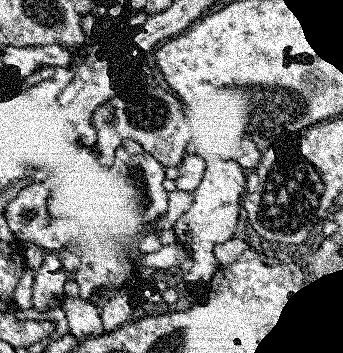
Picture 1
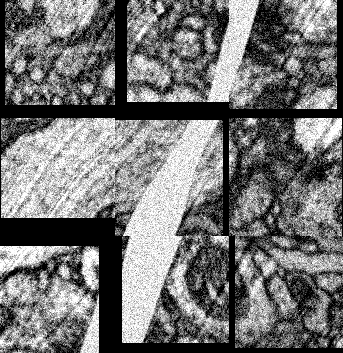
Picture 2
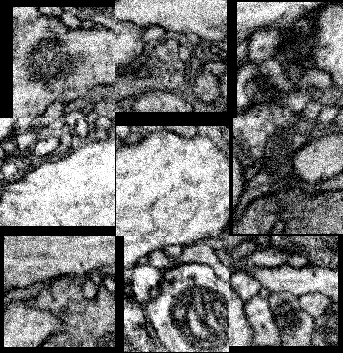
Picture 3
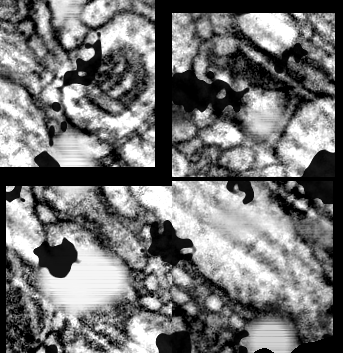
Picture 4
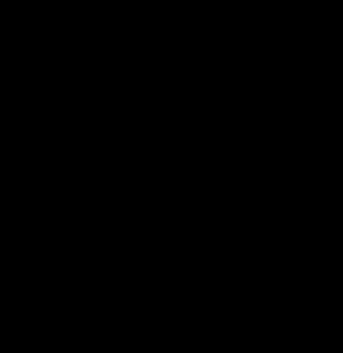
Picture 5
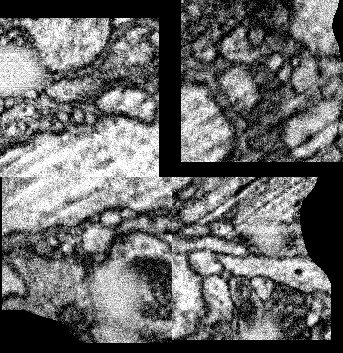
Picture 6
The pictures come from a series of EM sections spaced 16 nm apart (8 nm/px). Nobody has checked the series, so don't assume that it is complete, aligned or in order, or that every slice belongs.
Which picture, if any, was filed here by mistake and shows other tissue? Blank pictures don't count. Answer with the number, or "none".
1

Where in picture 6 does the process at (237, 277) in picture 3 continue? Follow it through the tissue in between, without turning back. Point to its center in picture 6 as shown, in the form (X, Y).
(204, 261)

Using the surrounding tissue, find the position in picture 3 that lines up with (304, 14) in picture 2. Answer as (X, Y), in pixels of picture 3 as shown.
(339, 52)

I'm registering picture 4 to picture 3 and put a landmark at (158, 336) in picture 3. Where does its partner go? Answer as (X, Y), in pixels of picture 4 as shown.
(145, 118)

